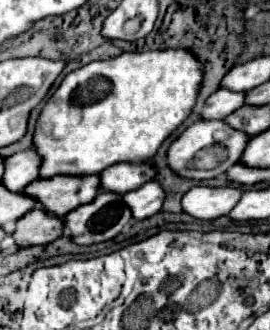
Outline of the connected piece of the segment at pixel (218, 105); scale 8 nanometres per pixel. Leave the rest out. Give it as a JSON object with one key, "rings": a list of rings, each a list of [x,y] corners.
{"rings":[[[218,89],[216,93],[212,93],[206,99],[204,109],[200,113],[200,119],[204,119],[204,121],[224,119],[232,111],[236,111],[238,107],[242,107],[242,99],[244,99],[244,95],[234,95],[234,91],[222,91],[222,89]]]}

